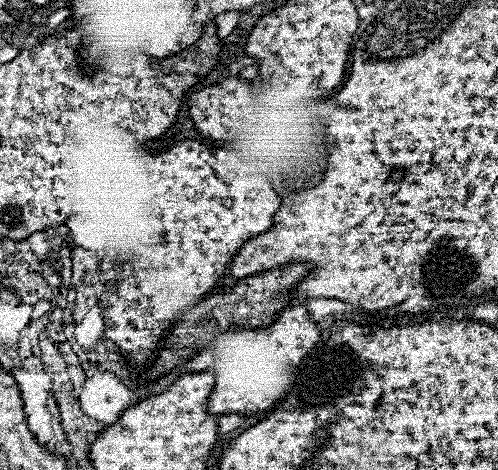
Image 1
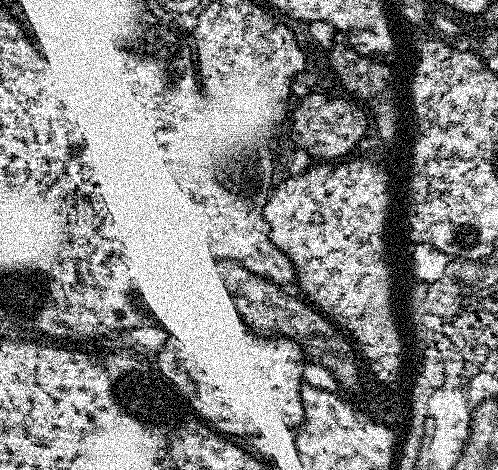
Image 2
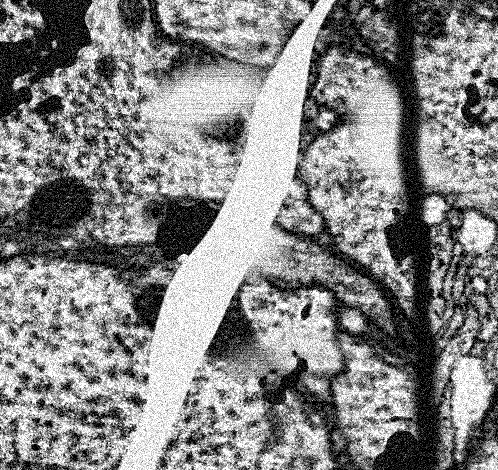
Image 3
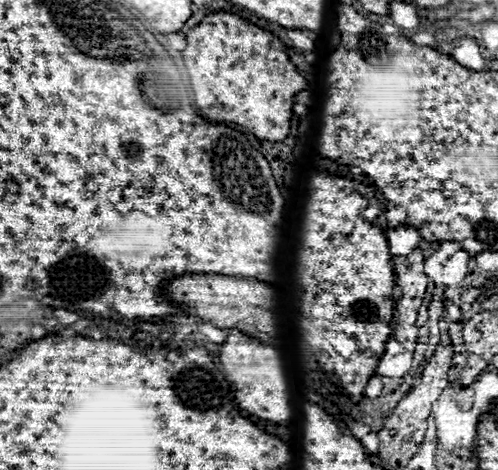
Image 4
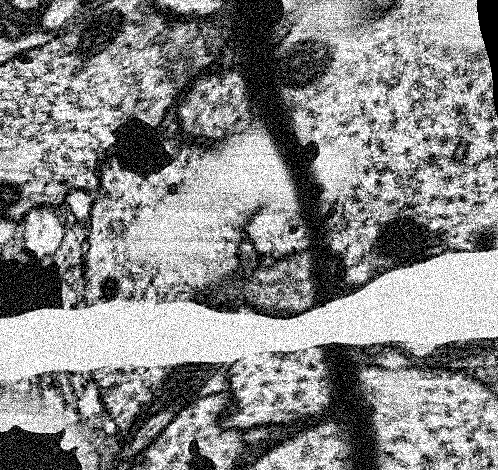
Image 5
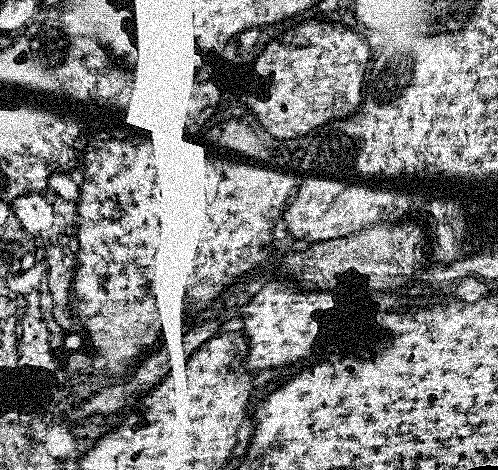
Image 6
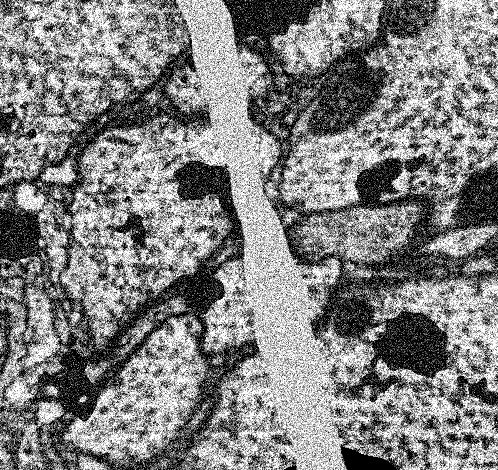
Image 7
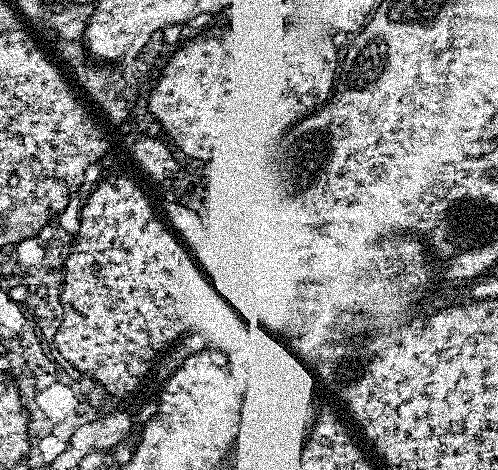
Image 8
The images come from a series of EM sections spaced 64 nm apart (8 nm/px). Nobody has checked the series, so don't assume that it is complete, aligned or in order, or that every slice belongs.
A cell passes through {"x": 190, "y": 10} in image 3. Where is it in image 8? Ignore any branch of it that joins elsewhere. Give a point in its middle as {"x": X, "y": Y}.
{"x": 218, "y": 85}

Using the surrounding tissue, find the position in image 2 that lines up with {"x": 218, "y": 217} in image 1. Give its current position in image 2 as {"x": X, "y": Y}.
{"x": 321, "y": 232}

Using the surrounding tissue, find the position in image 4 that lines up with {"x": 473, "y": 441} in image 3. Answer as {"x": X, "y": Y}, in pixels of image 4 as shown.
{"x": 461, "y": 469}

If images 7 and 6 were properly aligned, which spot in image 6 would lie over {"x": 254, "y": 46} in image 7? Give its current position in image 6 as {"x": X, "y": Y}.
{"x": 240, "y": 124}

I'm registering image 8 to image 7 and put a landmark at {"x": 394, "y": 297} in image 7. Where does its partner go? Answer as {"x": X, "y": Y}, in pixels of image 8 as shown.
{"x": 397, "y": 338}

